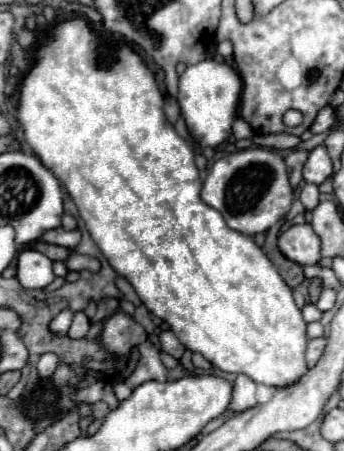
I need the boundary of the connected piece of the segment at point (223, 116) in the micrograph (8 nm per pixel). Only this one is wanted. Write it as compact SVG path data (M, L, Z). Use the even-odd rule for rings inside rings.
M205 59L195 65L189 65L183 75L179 75L177 101L181 105L181 115L193 139L201 147L217 147L231 135L231 125L237 119L241 89L243 83L237 69L215 59Z

